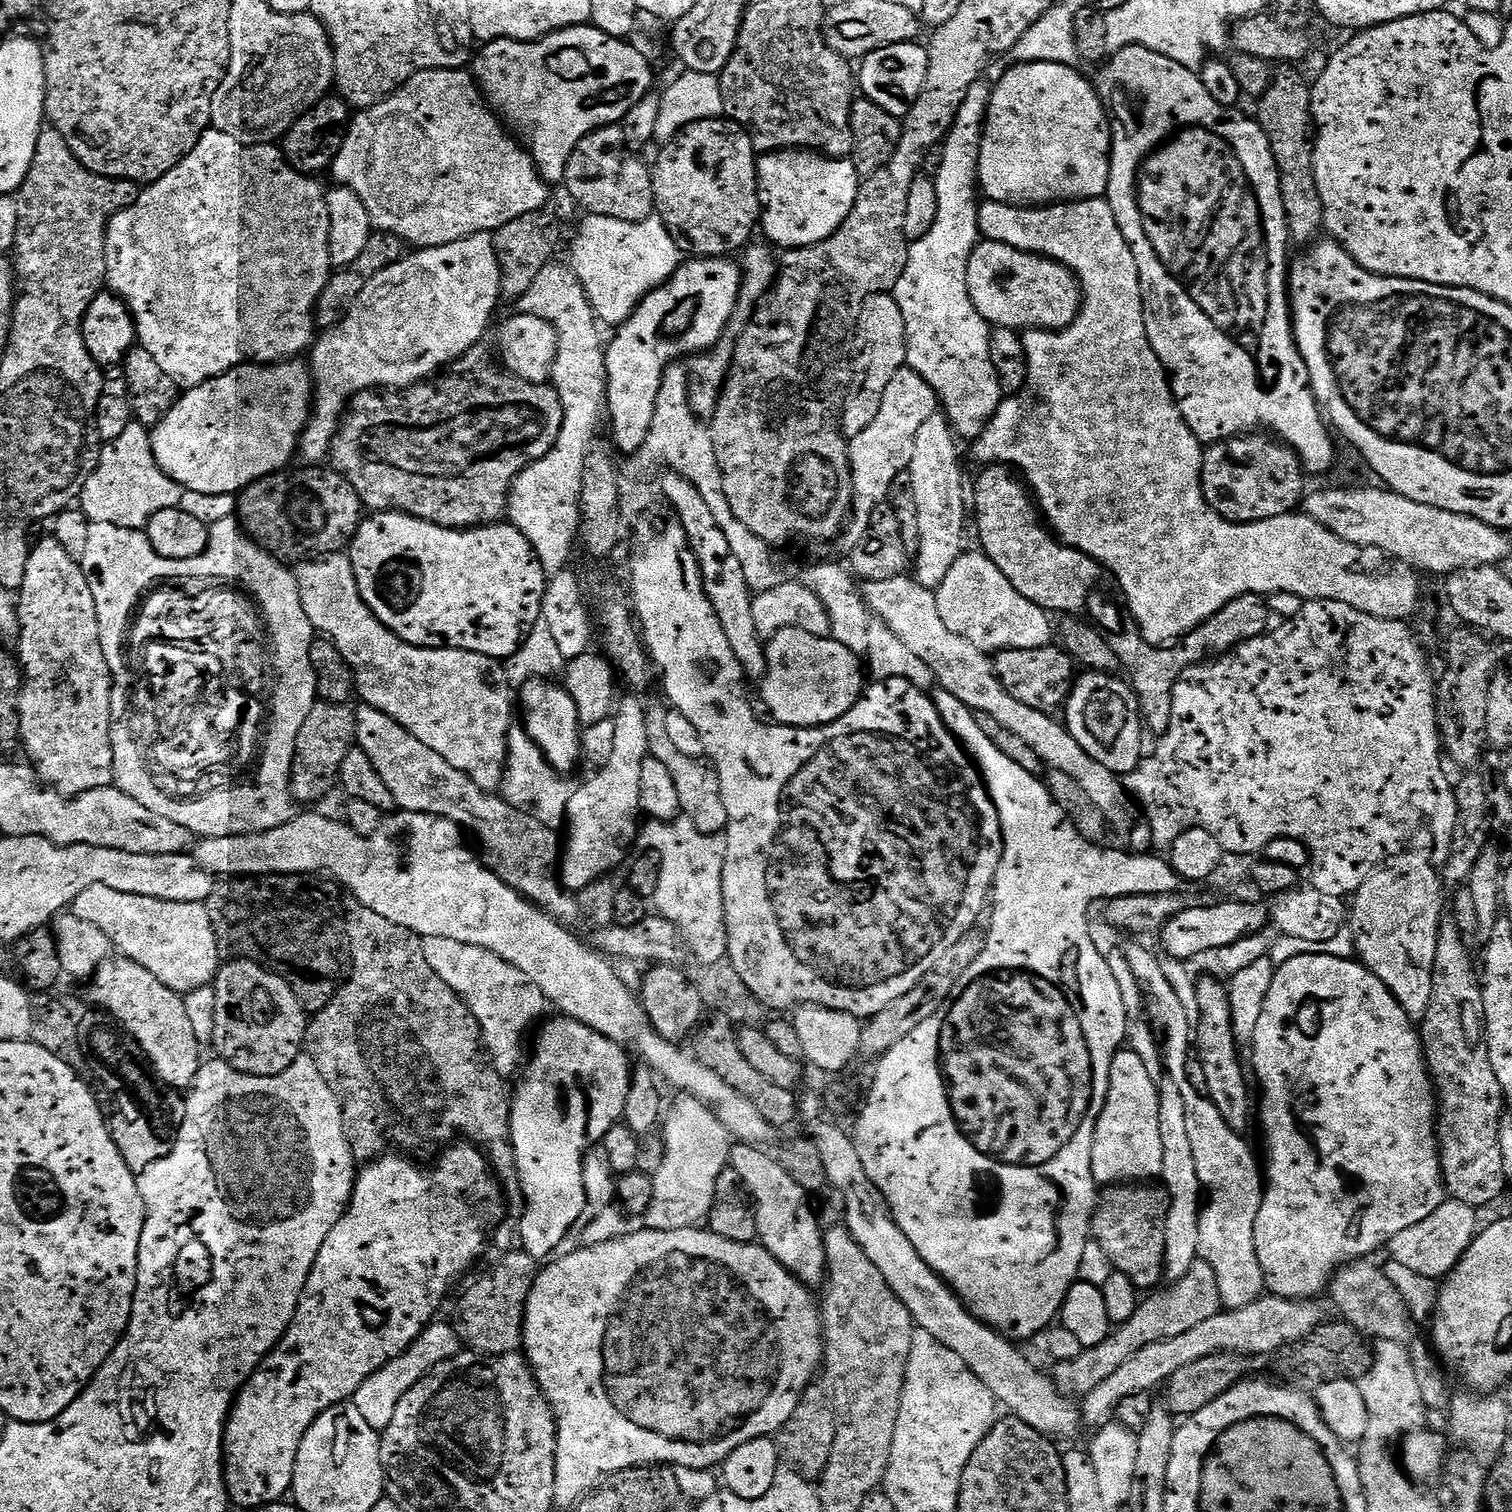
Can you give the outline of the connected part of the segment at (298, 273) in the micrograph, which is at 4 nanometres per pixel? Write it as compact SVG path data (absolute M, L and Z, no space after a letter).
M209 130L202 134L202 138L198 142L198 146L194 146L194 150L190 150L190 154L186 154L186 158L182 162L178 162L178 166L174 166L174 170L170 170L162 178L158 178L153 184L147 185L141 191L140 196L136 199L136 204L130 206L126 210L122 210L118 214L114 214L114 218L108 224L108 233L106 234L106 266L108 267L107 287L116 295L121 296L126 302L126 306L130 310L130 314L136 323L136 337L139 347L150 350L150 355L157 360L158 366L162 366L162 371L169 378L174 378L177 389L187 390L202 386L208 380L218 378L222 374L226 374L231 368L238 368L241 364L251 364L253 362L262 365L278 364L281 362L291 361L299 352L307 353L314 343L314 313L316 303L322 294L322 290L328 285L329 279L334 271L332 259L330 258L330 214L328 213L328 197L325 189L320 189L319 179L313 178L311 175L304 175L297 172L285 160L284 153L279 147L272 144L243 144L234 138L230 138L230 134L222 134L215 130Z

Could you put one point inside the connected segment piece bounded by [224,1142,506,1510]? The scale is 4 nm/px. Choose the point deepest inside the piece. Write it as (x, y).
(408, 1233)

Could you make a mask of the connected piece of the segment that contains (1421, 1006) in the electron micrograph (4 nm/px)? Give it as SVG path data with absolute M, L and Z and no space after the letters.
M1407 852L1397 855L1387 866L1373 872L1368 881L1360 887L1359 892L1355 893L1350 904L1350 931L1356 940L1356 956L1359 963L1369 968L1383 982L1386 990L1394 994L1402 1010L1406 1010L1406 1014L1413 1022L1420 1022L1423 1021L1430 1006L1434 950L1438 946L1440 921L1445 915L1446 888L1442 883L1441 873L1437 869L1436 872L1432 869L1432 864L1426 857L1419 856L1416 852Z

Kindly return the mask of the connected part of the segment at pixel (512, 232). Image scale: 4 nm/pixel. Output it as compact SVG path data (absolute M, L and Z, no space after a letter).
M548 210L522 214L494 233L496 253L500 263L500 294L505 301L519 301L530 290L538 274L553 263L552 255L560 244L560 224L548 213Z

